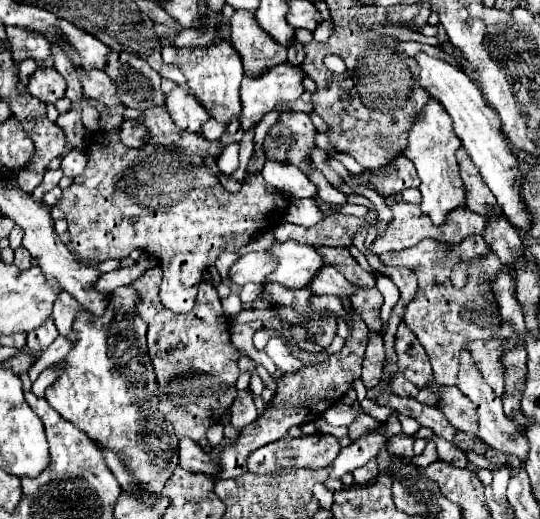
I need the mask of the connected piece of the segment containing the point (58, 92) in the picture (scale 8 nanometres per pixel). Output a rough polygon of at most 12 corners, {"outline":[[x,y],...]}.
{"outline":[[36,69],[28,91],[54,103],[64,97],[66,81],[56,69]]}

